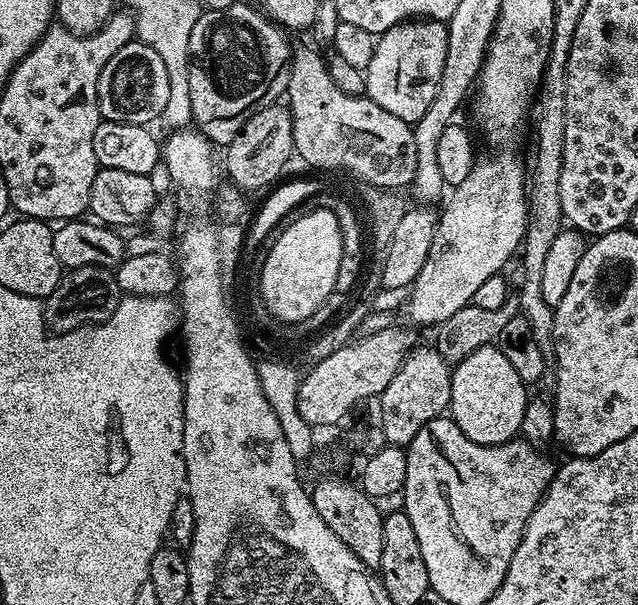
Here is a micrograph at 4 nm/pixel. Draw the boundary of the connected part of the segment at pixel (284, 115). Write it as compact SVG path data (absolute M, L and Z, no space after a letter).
M277 102L258 110L258 114L244 123L242 130L238 130L238 134L226 146L228 157L222 160L222 164L223 167L224 164L228 167L229 178L234 183L241 184L236 185L241 189L249 188L252 192L259 188L267 189L285 175L284 167L287 166L288 159L293 159L294 156L293 142L292 116L283 103Z

